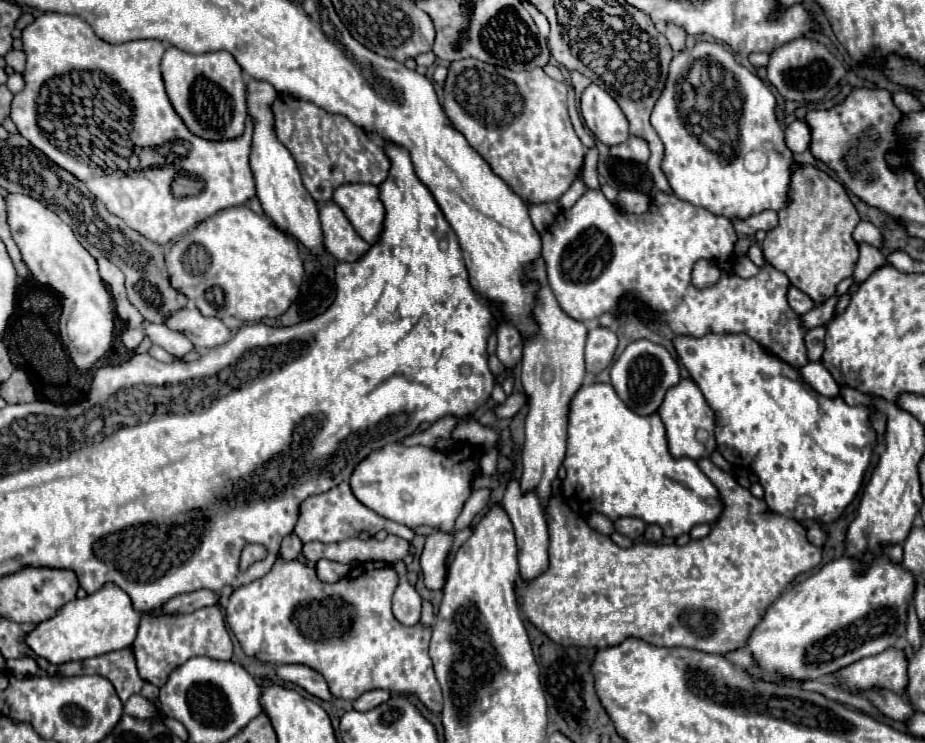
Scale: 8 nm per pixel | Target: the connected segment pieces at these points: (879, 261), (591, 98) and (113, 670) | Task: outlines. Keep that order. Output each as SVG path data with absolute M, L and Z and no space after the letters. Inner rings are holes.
M860 244L860 258L858 258L858 264L854 270L854 280L864 282L876 268L880 268L884 264L888 264L888 262L878 248L874 248L872 244Z
M590 84L582 92L580 112L586 126L602 144L616 146L628 140L628 120L624 118L618 102L602 86Z
M130 648L112 652L112 654L102 654L96 658L88 658L84 662L70 662L68 666L48 666L48 662L40 662L40 658L36 658L36 662L42 668L50 670L50 674L64 672L66 676L80 676L80 674L104 676L112 682L122 702L126 702L132 694L140 694L144 686L144 680L138 676L134 654Z

